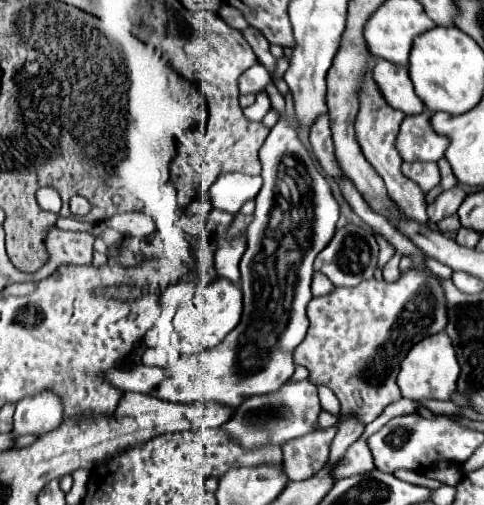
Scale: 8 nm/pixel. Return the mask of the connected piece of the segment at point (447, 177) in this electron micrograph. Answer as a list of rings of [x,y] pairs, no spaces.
[[[441,159],[437,165],[439,165],[439,171],[441,171],[441,183],[439,183],[433,191],[427,193],[427,203],[433,203],[433,199],[435,199],[439,193],[443,193],[443,191],[447,191],[447,189],[451,189],[451,187],[457,185],[457,179],[455,179],[455,175],[453,175],[447,159]]]

